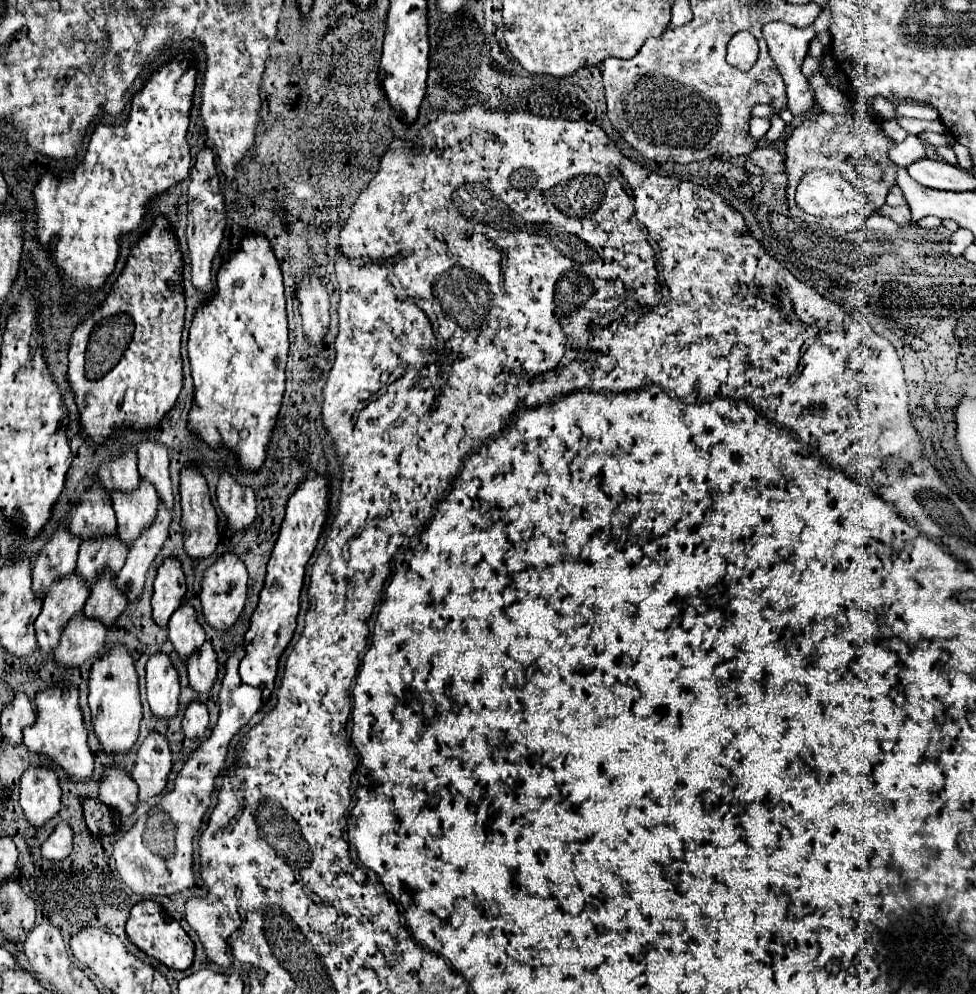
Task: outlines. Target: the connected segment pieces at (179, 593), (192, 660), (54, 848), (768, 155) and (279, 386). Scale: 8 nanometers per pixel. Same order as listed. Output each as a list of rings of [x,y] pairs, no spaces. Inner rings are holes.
[[[166,557],[164,563],[158,567],[158,575],[154,579],[154,593],[152,593],[154,621],[160,627],[166,627],[170,615],[180,607],[184,593],[186,593],[186,583],[180,561],[176,557]]]
[[[206,641],[198,651],[194,651],[188,657],[188,679],[190,679],[192,689],[200,695],[208,693],[212,689],[216,673],[218,673],[216,653],[214,653],[210,641]]]
[[[60,821],[54,831],[50,833],[50,837],[42,843],[40,847],[42,857],[44,859],[52,859],[52,861],[60,861],[64,857],[70,855],[72,851],[72,829],[66,821]]]
[[[762,147],[756,149],[752,155],[748,155],[758,167],[762,167],[766,173],[784,173],[786,171],[786,161],[784,155],[774,149],[774,147]]]
[[[248,233],[242,237],[240,247],[220,267],[216,277],[218,293],[194,313],[188,357],[192,363],[192,377],[196,385],[194,405],[188,415],[190,429],[198,433],[210,447],[226,445],[238,453],[238,463],[244,471],[258,471],[266,457],[276,415],[284,395],[284,369],[288,355],[288,323],[284,309],[284,287],[278,259],[274,257],[270,241],[262,233]]]

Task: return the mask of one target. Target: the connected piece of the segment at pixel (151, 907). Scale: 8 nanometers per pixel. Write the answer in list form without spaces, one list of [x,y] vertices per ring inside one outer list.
[[[140,901],[132,907],[128,923],[128,937],[150,957],[156,957],[170,969],[188,969],[194,959],[194,941],[186,935],[186,931],[178,925],[178,921],[170,919],[160,903],[156,901]]]

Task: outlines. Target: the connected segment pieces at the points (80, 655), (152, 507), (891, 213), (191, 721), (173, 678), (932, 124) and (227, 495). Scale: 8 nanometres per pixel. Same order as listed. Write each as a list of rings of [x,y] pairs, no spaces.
[[[76,613],[62,631],[60,643],[54,649],[60,665],[82,665],[86,659],[96,659],[104,651],[106,627],[98,619],[90,619],[84,613]]]
[[[140,479],[134,491],[114,491],[110,497],[118,519],[118,535],[130,545],[152,523],[160,503],[158,493],[146,479]]]
[[[884,205],[884,207],[878,209],[878,211],[882,211],[882,215],[890,217],[890,219],[894,219],[900,227],[908,227],[908,225],[910,225],[910,209],[908,209],[906,205],[900,205],[900,207]]]
[[[194,699],[186,711],[184,711],[184,719],[182,719],[182,729],[184,729],[184,735],[188,739],[198,739],[204,735],[208,727],[208,711],[206,711],[206,705],[200,701],[200,699]]]
[[[156,653],[146,663],[146,691],[152,713],[160,719],[170,719],[178,711],[180,681],[170,655]]]
[[[898,117],[896,119],[898,125],[902,129],[906,129],[910,135],[920,135],[922,131],[936,131],[936,133],[944,133],[946,127],[944,123],[938,119],[938,121],[920,121],[920,119],[908,119],[908,117]]]
[[[222,471],[216,495],[232,531],[244,531],[250,527],[250,523],[256,519],[256,495],[252,487],[238,483],[230,473]]]

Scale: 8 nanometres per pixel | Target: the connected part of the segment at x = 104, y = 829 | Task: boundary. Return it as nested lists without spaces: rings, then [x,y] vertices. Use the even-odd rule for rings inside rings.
[[[82,799],[82,809],[84,809],[86,825],[94,837],[114,833],[114,817],[108,805],[94,799]]]

